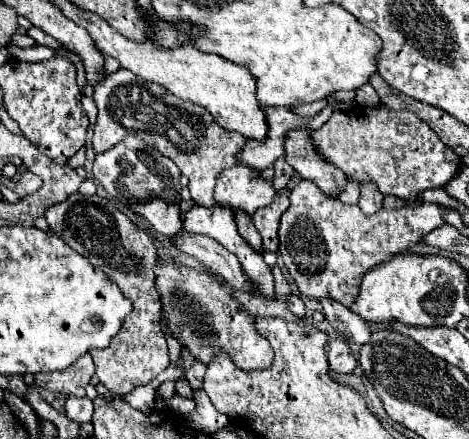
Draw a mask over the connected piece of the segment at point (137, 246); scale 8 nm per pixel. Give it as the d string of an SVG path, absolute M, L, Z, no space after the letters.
M79 192L71 194L65 202L47 208L45 218L57 236L61 236L75 252L85 256L93 266L99 266L133 302L133 312L125 318L125 328L121 328L119 336L111 340L109 348L91 352L99 382L109 392L119 396L125 396L133 388L151 382L169 366L167 342L159 328L161 302L153 272L159 262L159 254L153 240L139 230L111 200L101 196L83 196Z

